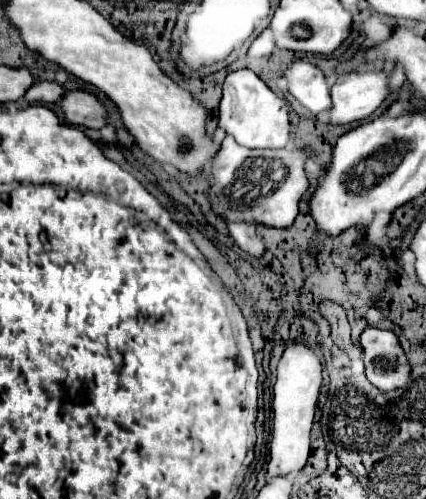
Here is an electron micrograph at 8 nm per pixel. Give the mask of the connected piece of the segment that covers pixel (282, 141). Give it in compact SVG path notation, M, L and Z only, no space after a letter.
M233 71L223 83L217 125L227 135L233 135L233 139L243 147L281 149L289 143L289 105L283 97L275 95L253 71Z

